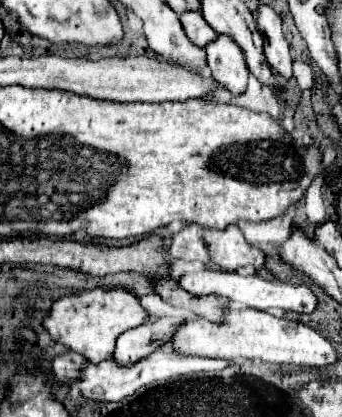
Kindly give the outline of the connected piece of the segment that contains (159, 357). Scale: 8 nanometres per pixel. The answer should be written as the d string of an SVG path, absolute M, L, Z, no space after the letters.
M161 347L159 351L153 351L145 359L131 363L131 365L119 365L115 359L105 359L97 365L89 363L83 355L65 353L53 359L53 373L57 381L65 387L77 387L83 397L93 401L121 401L127 395L133 395L139 387L145 387L153 381L163 381L169 377L177 377L183 373L195 373L195 371L221 371L225 367L233 365L227 359L213 359L213 357L199 357L199 355L181 355L171 347Z

